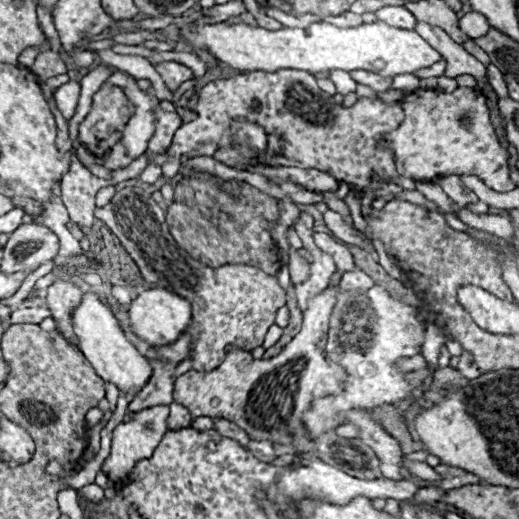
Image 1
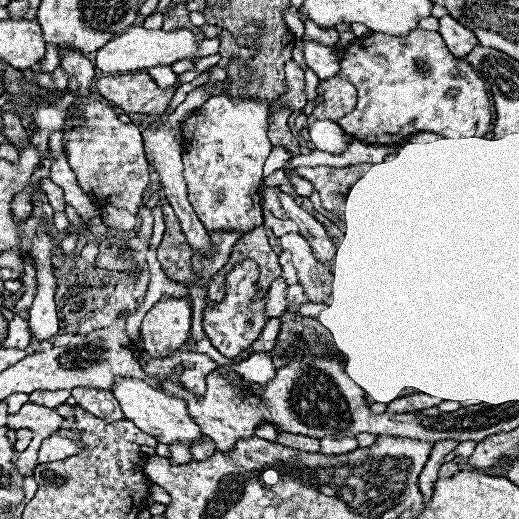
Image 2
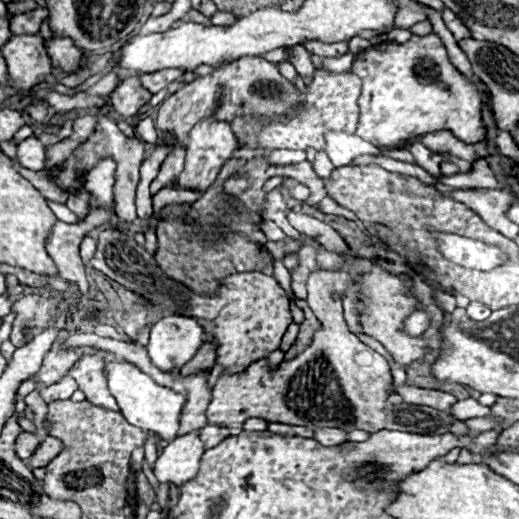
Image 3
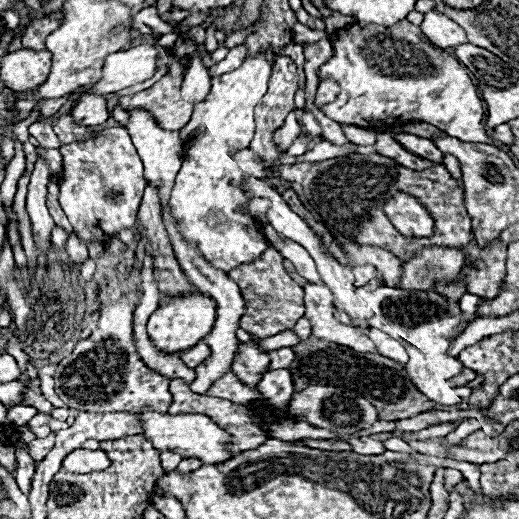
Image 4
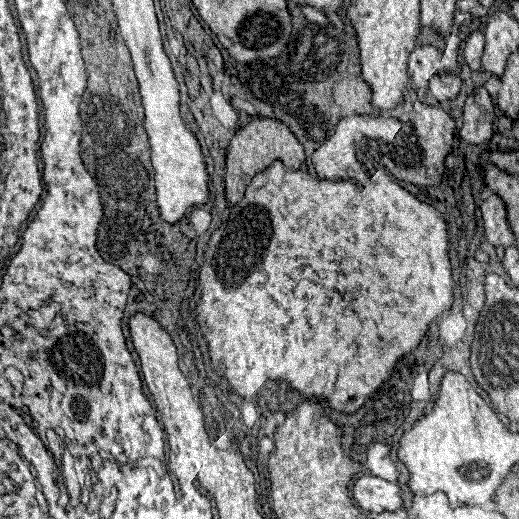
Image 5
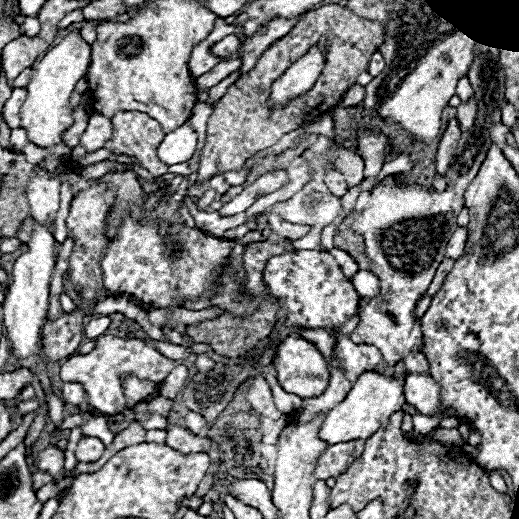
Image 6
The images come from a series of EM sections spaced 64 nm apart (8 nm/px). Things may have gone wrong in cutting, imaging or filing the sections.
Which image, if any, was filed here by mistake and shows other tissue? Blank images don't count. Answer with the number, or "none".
5

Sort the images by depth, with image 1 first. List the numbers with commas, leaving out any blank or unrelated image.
1, 3, 6, 2, 4

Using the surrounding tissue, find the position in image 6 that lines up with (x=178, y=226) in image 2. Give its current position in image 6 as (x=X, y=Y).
(x=208, y=326)

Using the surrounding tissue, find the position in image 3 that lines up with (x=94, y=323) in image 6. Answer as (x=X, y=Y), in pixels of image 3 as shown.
(x=149, y=127)

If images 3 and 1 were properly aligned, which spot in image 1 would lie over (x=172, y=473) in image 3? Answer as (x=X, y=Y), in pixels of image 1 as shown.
(x=127, y=442)

